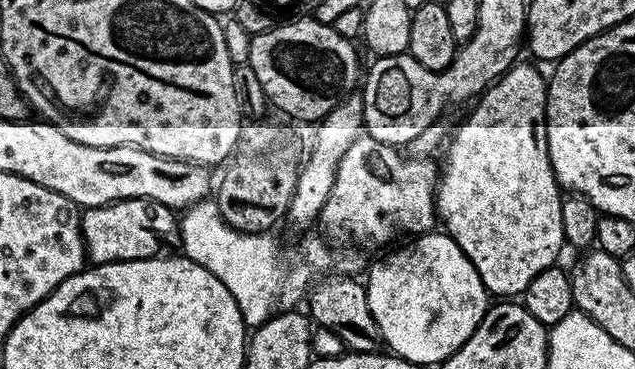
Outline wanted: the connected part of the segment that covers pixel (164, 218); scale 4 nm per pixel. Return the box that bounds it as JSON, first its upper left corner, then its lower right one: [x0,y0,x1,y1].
[86,198,178,265]

